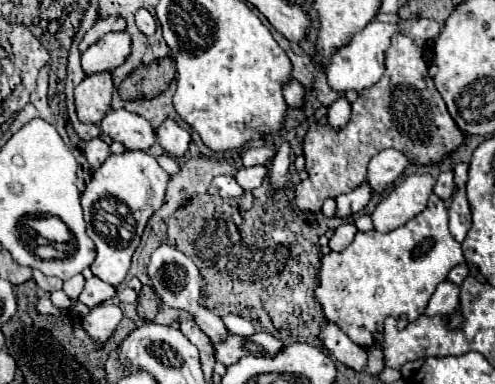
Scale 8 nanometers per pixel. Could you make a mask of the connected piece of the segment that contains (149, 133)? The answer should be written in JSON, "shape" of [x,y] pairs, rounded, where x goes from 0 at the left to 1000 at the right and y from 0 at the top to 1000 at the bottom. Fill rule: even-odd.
{"shape":[[[257,284],[220,289],[204,315],[204,341],[265,393],[301,393],[301,383],[313,372],[313,341],[297,310]]]}

